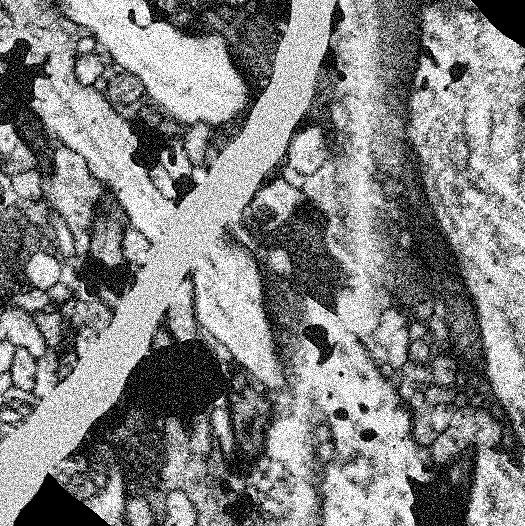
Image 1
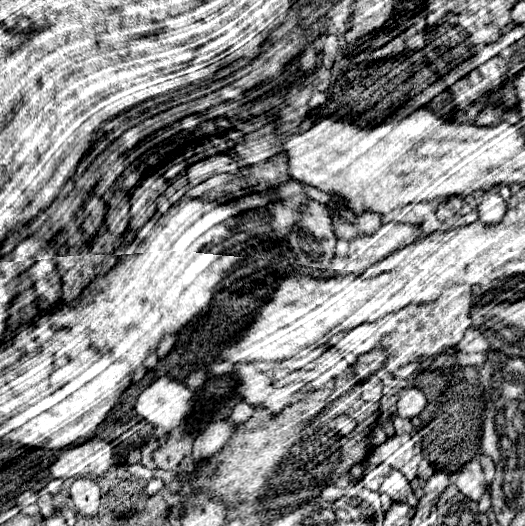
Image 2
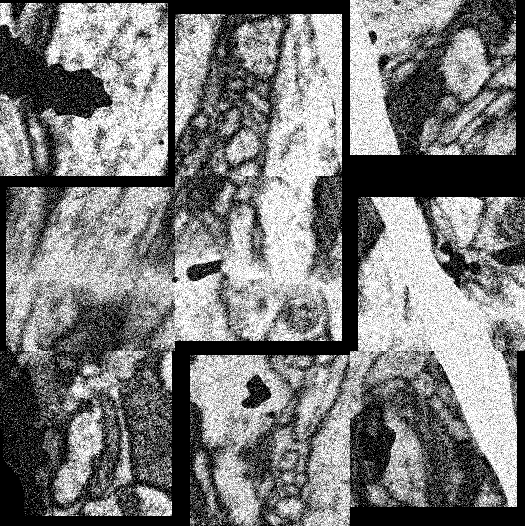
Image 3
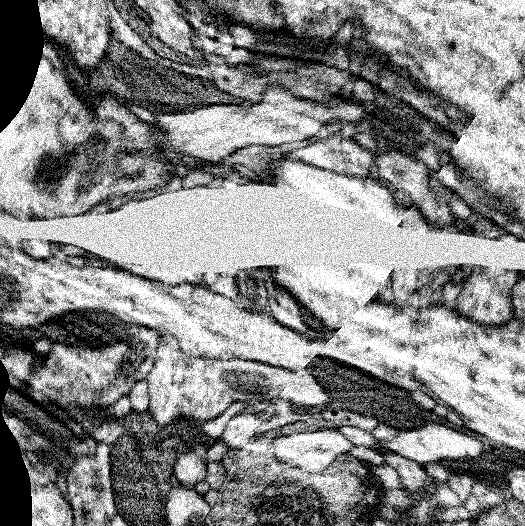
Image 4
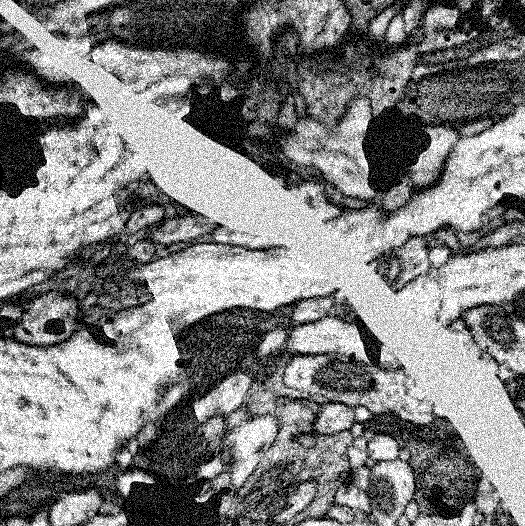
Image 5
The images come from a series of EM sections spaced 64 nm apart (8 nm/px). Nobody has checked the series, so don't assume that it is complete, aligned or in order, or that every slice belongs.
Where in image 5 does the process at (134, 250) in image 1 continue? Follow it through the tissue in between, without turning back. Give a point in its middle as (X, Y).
(408, 395)

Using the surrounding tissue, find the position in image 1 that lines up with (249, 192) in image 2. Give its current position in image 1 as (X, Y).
(321, 231)

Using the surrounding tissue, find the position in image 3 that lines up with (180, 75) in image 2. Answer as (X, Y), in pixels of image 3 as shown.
(136, 248)

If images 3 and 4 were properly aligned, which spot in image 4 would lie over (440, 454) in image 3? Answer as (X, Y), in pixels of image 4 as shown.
(76, 401)

